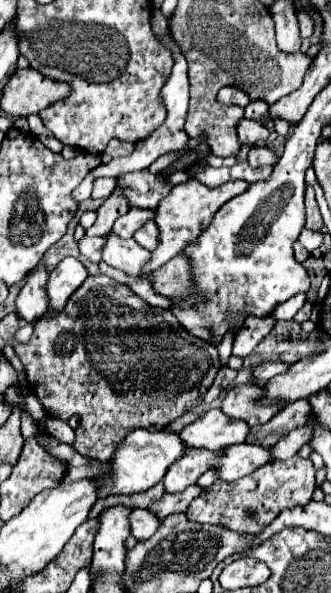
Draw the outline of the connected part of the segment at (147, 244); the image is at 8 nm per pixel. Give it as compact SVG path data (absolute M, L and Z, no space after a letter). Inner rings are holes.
M153 220L145 222L145 224L133 234L133 238L137 240L137 244L141 244L145 250L151 252L151 248L157 246L157 228L155 228Z

